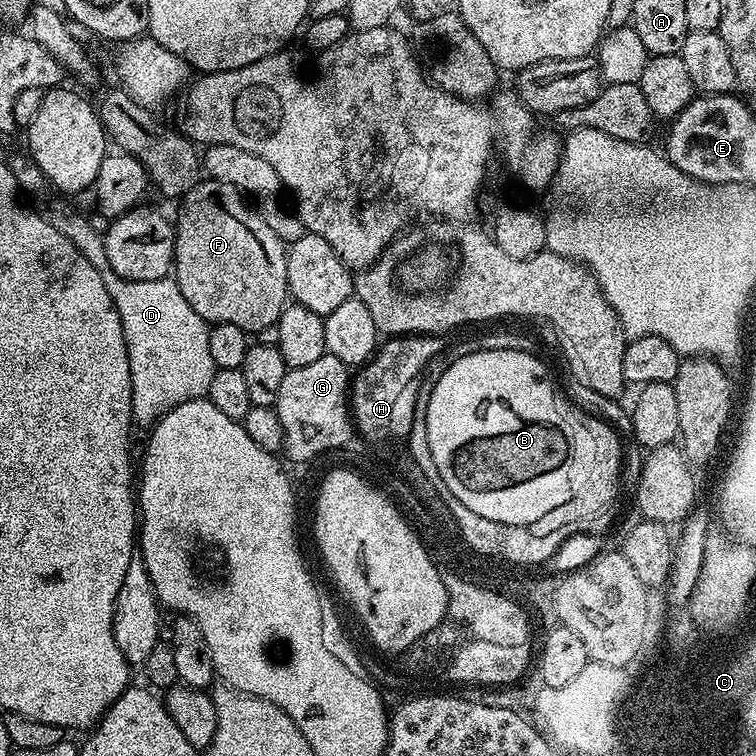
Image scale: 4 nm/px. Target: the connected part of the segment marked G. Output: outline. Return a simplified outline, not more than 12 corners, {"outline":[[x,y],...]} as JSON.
{"outline":[[325,354],[289,368],[274,411],[283,455],[312,460],[353,439],[350,368]]}

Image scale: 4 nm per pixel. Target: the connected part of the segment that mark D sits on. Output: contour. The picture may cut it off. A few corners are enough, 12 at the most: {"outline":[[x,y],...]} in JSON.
{"outline":[[25,159],[36,215],[102,274],[126,338],[133,421],[203,399],[210,325],[175,279],[114,274],[101,229]]}

